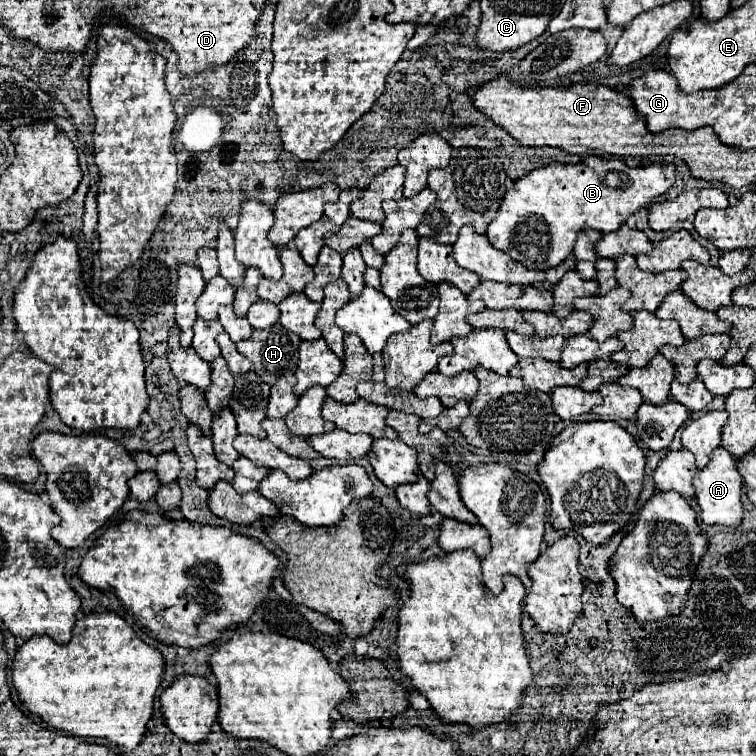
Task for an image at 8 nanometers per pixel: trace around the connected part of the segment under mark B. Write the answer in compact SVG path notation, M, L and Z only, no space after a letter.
M587 156L577 164L561 164L561 162L547 164L515 180L513 188L507 190L497 210L497 216L487 226L487 238L497 250L505 252L515 262L521 262L531 270L549 270L561 264L573 252L573 242L579 230L593 228L602 233L613 232L621 224L625 224L625 220L639 208L647 208L657 196L665 194L673 184L675 184L673 164L655 162L651 166L629 168L619 158L599 158L599 156Z

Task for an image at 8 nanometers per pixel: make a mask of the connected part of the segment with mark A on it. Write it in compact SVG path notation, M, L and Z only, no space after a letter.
M721 446L713 450L709 464L693 476L693 486L695 486L695 498L701 510L703 524L725 524L725 526L741 524L741 514L743 514L741 486L743 482L737 472L735 458L727 450L723 450Z

